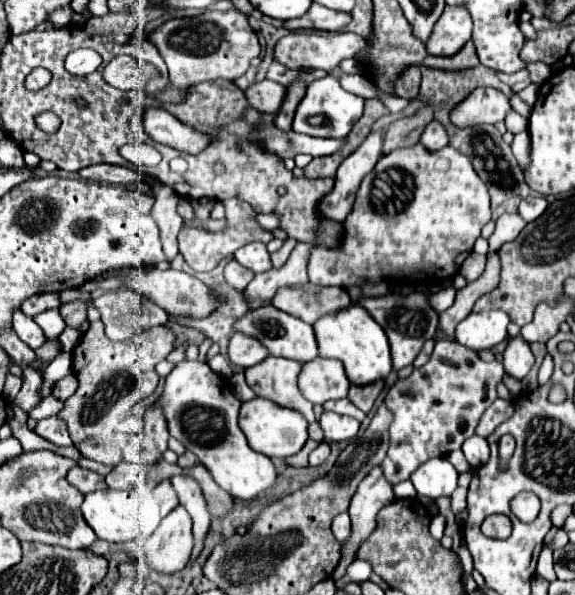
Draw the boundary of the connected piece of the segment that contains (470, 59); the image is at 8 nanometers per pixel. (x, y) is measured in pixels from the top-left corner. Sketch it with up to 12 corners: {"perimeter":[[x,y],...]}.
{"perimeter":[[474,42],[454,56],[426,56],[426,66],[456,70],[478,64]]}

